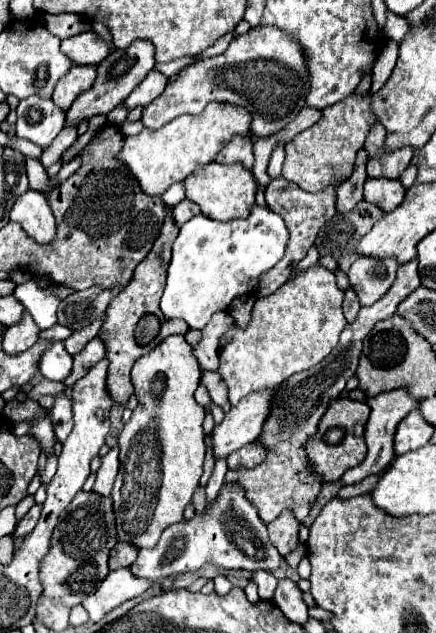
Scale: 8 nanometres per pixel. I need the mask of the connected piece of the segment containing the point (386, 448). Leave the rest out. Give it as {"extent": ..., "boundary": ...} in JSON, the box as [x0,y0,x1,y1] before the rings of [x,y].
{"extent":[341,390,417,484],"boundary":[[[395,390],[395,392],[387,392],[387,394],[379,394],[375,398],[369,398],[367,404],[371,406],[371,416],[367,420],[367,426],[365,426],[365,442],[367,442],[367,456],[365,460],[355,466],[355,468],[349,468],[343,476],[341,476],[341,482],[343,484],[357,484],[361,482],[363,478],[371,476],[371,474],[377,474],[381,472],[385,466],[389,466],[395,458],[395,450],[393,450],[393,436],[395,436],[395,428],[397,424],[405,418],[405,414],[411,412],[411,408],[417,404],[409,394],[407,390]]]}

